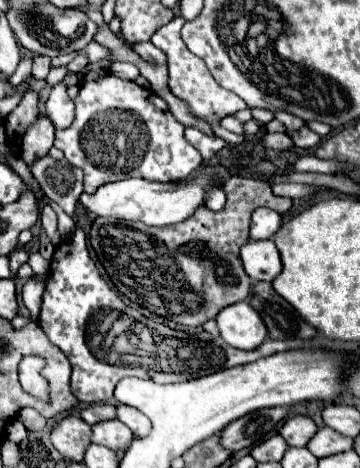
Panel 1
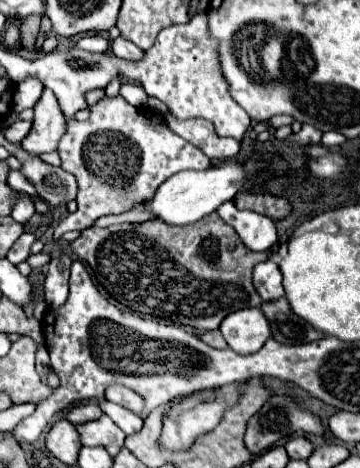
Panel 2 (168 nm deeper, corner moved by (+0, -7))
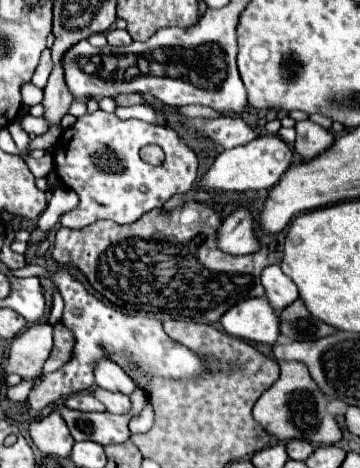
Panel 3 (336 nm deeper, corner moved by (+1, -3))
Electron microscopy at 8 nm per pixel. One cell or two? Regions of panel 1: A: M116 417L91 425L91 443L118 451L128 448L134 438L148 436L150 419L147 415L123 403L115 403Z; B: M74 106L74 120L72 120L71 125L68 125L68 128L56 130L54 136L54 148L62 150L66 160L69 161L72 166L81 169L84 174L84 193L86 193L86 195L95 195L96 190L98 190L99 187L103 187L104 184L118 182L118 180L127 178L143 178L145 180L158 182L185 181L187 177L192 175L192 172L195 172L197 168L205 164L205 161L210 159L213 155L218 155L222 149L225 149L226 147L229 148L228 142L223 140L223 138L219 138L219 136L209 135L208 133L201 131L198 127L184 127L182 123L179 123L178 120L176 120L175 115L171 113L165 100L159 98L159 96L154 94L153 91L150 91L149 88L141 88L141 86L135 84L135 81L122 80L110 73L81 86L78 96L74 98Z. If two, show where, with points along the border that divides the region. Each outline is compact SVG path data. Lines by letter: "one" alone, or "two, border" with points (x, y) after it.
A: two, border (115, 417), (122, 421), (135, 437)
B: two, border (184, 127), (184, 137), (200, 153), (204, 161)

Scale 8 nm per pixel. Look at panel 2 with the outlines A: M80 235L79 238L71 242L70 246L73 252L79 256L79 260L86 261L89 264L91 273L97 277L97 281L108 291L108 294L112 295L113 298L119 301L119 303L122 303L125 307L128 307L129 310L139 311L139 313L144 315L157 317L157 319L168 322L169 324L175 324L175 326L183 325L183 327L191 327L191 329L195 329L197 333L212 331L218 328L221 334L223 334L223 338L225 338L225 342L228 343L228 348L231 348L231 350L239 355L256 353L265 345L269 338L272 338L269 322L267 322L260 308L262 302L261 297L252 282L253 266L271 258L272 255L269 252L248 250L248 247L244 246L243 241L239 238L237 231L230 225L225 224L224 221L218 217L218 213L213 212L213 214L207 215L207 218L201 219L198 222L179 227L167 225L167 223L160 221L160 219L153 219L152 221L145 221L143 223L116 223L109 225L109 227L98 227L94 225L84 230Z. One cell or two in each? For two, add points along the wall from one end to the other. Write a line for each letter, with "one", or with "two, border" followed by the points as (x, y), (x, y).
A: two, border (259, 308), (247, 307), (235, 310), (219, 324), (218, 328)

